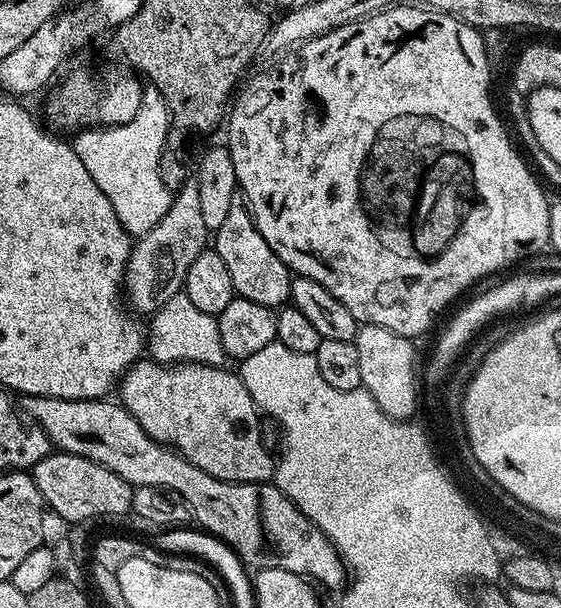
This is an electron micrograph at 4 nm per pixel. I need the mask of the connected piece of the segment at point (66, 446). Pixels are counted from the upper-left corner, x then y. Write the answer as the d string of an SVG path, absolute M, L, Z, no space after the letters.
M32 395L23 398L21 402L21 410L31 420L34 418L33 422L37 426L44 429L51 444L59 452L67 455L79 455L88 461L96 461L100 465L104 465L104 469L112 469L112 473L116 473L116 477L128 481L133 488L156 485L180 493L180 497L184 497L184 501L190 507L193 522L202 531L209 532L221 539L239 556L242 562L251 568L279 567L288 573L296 573L313 581L319 588L321 588L320 586L339 586L338 588L341 588L347 582L348 568L343 563L342 556L332 545L332 541L316 525L312 525L312 521L308 521L308 517L304 517L304 513L300 513L298 506L279 487L274 486L273 482L229 483L204 473L204 469L192 465L173 447L166 447L152 437L148 437L148 433L144 433L144 429L140 429L136 417L132 417L132 413L127 411L118 401L114 401L114 403L110 403L111 401L106 399L64 401L56 397Z

